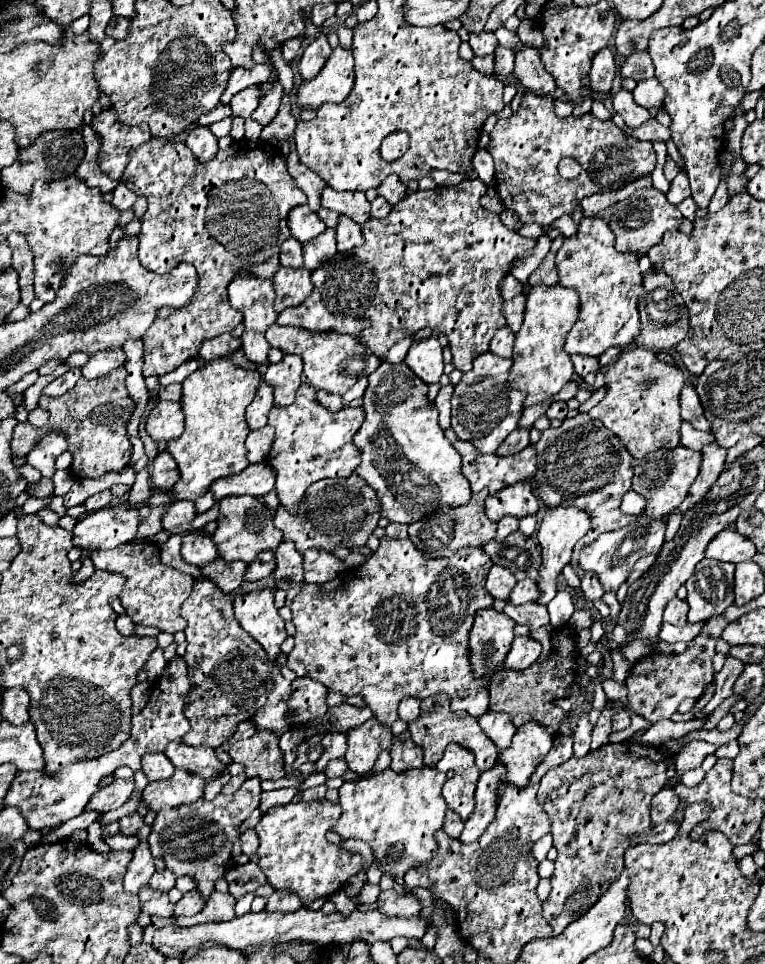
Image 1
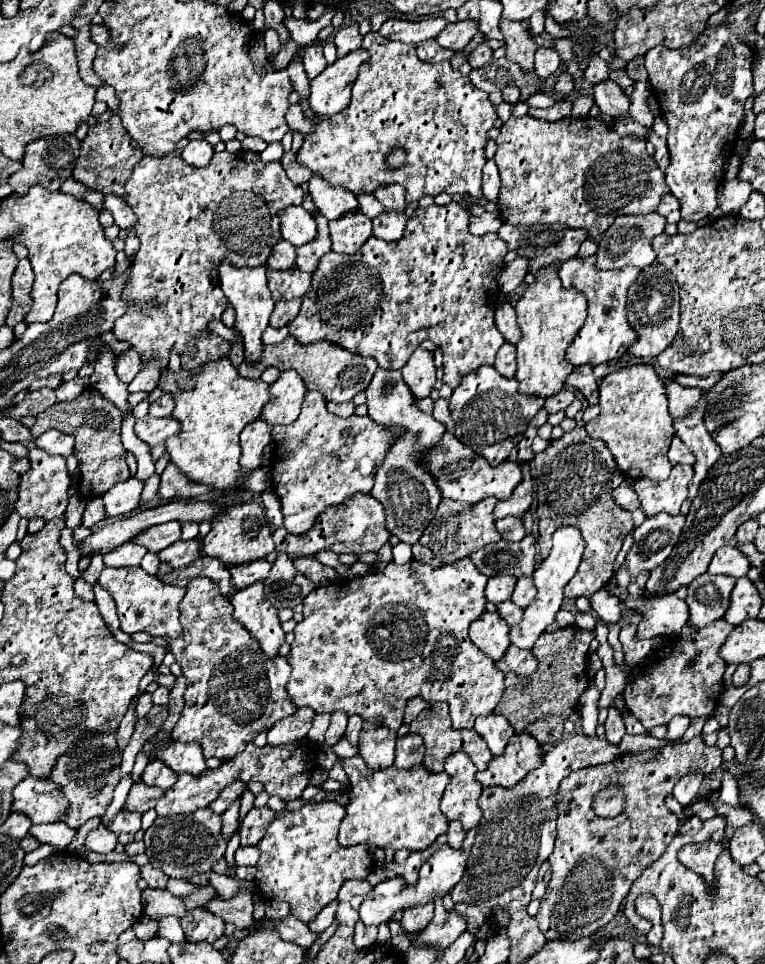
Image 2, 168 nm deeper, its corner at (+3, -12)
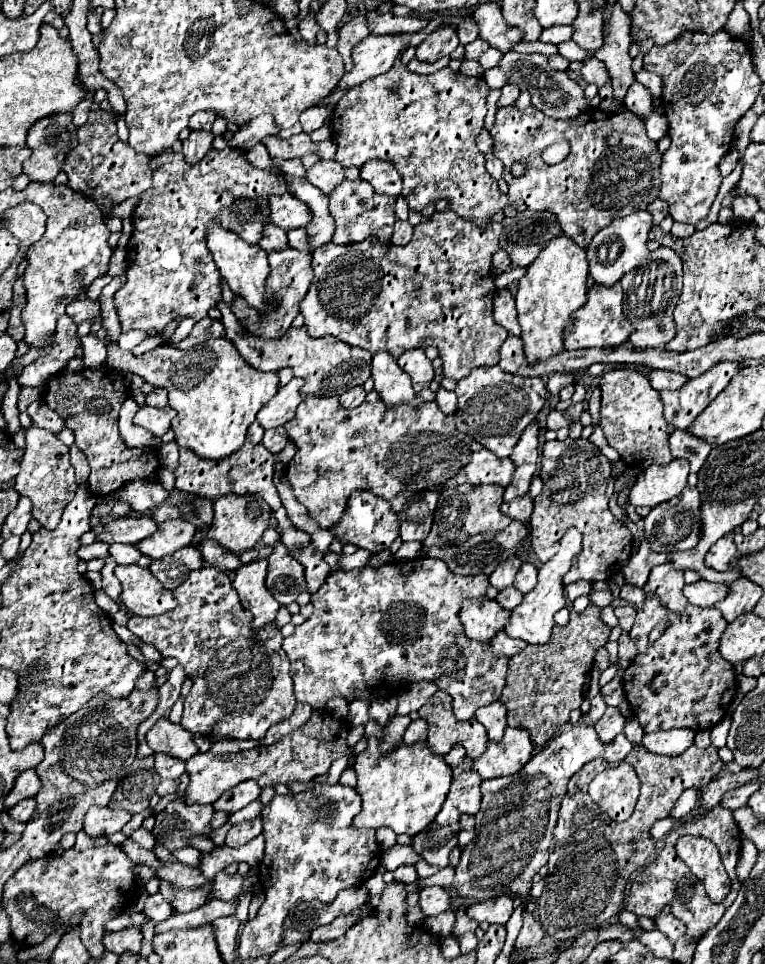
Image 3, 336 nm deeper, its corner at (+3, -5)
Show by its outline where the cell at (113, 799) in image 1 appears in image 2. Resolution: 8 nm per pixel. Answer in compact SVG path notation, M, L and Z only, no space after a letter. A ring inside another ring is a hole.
M142 781L140 783L134 783L132 785L132 789L130 789L130 793L128 793L128 799L126 799L126 809L132 809L132 811L140 811L140 813L144 813L144 811L148 811L148 809L152 809L154 805L156 805L156 801L160 799L160 797L164 797L164 789L158 789L158 787L148 787L148 785L144 785Z

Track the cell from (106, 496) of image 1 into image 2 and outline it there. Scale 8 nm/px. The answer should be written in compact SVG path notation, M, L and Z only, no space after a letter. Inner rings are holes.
M130 477L130 479L114 485L114 489L110 489L110 493L104 493L104 505L106 505L108 517L116 519L116 517L124 517L124 515L140 509L142 487L144 487L144 483L140 479Z

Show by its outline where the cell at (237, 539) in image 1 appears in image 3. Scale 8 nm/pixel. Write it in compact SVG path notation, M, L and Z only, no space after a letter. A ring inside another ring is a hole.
M226 494L214 502L214 522L208 530L208 538L216 540L224 548L228 548L234 554L248 552L256 546L256 542L262 538L264 530L270 524L270 506L262 500L258 494Z

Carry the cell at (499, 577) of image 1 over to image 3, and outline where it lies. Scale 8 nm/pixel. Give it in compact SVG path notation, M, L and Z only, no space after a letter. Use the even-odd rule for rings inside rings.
M508 558L506 562L502 562L492 574L490 574L490 584L496 588L496 590L504 590L504 588L508 588L508 586L512 586L512 582L514 582L514 576L516 576L516 572L518 572L518 568L520 568L520 558Z

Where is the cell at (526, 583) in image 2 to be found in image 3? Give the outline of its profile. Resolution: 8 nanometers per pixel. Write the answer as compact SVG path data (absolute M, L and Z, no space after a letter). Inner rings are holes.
M524 562L522 566L520 566L520 570L518 570L518 574L516 574L516 580L514 580L514 586L522 592L522 594L528 594L530 590L534 590L534 586L536 586L536 568L534 568L534 564L528 564L528 562Z

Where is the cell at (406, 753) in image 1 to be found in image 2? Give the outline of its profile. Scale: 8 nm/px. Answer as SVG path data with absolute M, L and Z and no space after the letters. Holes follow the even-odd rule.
M408 733L404 737L398 737L396 741L396 767L410 769L412 765L420 763L424 759L424 741L420 735Z

